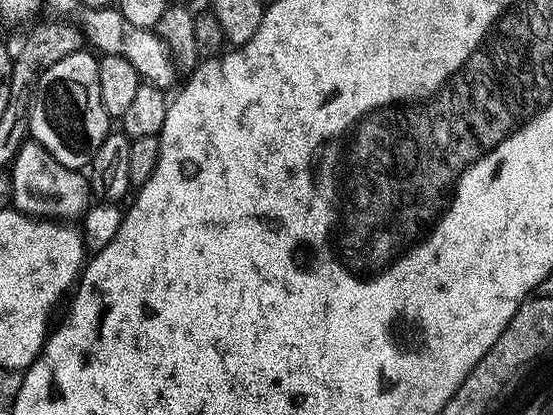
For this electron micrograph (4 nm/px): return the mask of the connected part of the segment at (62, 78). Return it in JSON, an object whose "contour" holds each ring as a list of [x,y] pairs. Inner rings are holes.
{"contour":[[[88,49],[77,50],[71,56],[63,56],[51,68],[47,68],[37,77],[35,85],[31,90],[31,101],[29,103],[29,116],[27,119],[27,130],[32,141],[38,142],[43,148],[49,150],[59,164],[63,164],[72,170],[81,170],[92,163],[99,144],[103,144],[105,137],[110,134],[110,114],[103,108],[103,96],[99,96],[99,68],[98,59],[92,58]]]}

